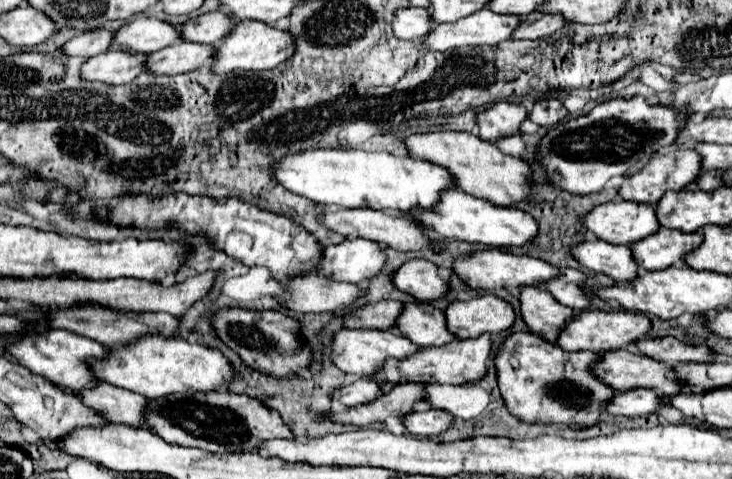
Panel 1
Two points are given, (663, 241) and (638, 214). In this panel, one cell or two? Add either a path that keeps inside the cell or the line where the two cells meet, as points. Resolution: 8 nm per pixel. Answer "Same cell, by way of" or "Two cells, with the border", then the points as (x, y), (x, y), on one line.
Two cells, with the border (631, 246), (632, 244), (638, 243), (639, 241), (646, 239), (647, 237), (654, 236), (655, 233), (659, 232), (659, 229), (662, 226)

